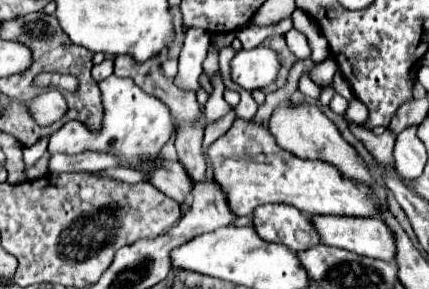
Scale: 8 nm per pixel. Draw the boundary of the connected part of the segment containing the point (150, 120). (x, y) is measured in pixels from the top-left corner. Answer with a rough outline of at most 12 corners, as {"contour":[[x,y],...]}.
{"contour":[[130,78],[100,82],[102,132],[70,120],[48,150],[154,160],[174,130],[166,104]]}

